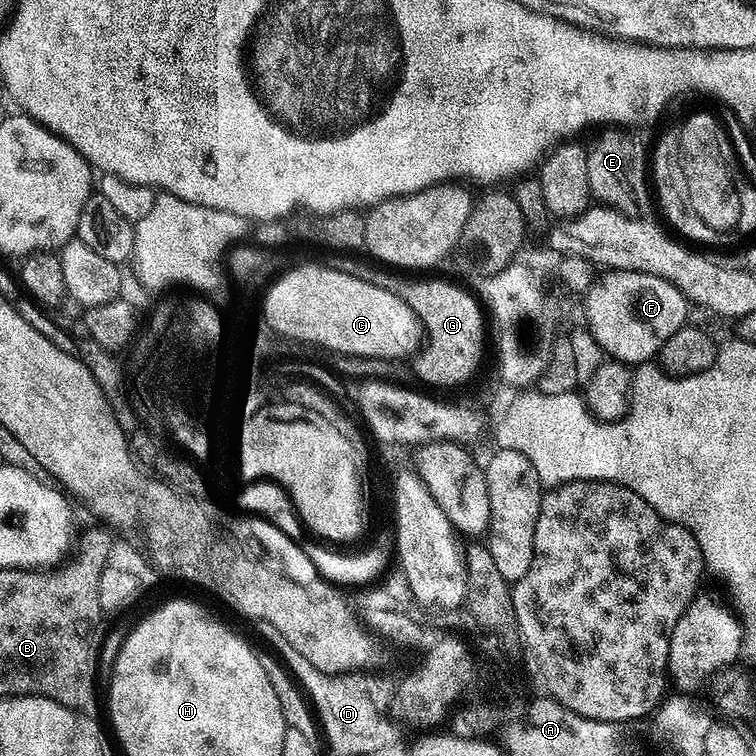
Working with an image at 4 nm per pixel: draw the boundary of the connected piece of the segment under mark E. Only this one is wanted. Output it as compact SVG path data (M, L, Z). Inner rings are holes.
M604 126L593 138L592 144L587 145L588 157L586 158L586 170L590 174L590 190L593 197L601 205L616 208L620 212L633 218L644 218L649 215L652 204L654 208L654 196L650 191L650 156L644 153L644 144L636 136L631 136L629 129L624 126Z

